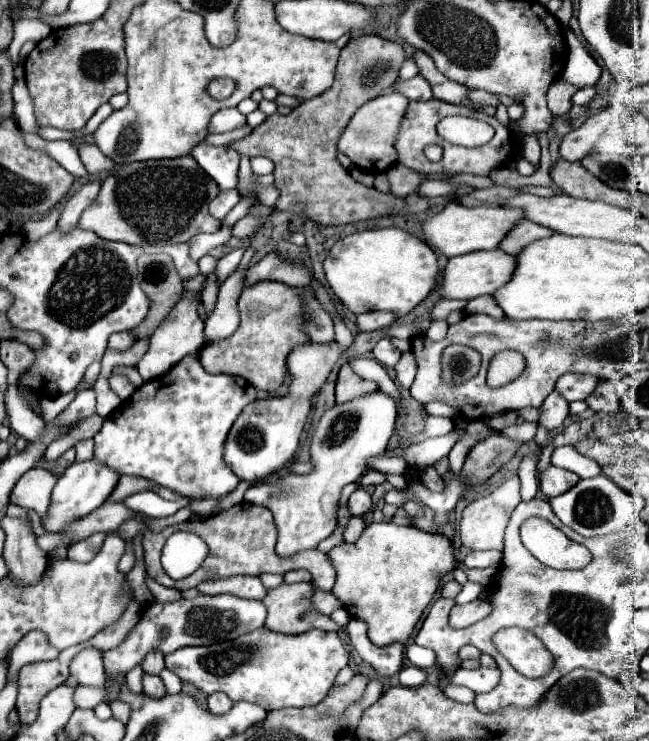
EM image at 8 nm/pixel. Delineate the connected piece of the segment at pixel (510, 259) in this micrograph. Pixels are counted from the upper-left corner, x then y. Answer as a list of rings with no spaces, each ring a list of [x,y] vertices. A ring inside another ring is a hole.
[[[500,249],[492,251],[474,251],[466,255],[452,257],[446,265],[444,279],[442,279],[442,297],[446,299],[474,299],[480,295],[490,295],[504,287],[508,279],[512,277],[512,271],[516,269],[516,257],[508,255]]]

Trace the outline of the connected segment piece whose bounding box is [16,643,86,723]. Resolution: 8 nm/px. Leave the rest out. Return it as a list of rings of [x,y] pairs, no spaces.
[[[81,643],[76,647],[64,649],[60,653],[60,657],[54,661],[28,663],[20,669],[20,675],[18,675],[20,691],[18,691],[16,709],[18,709],[22,723],[32,723],[38,717],[38,705],[40,705],[42,697],[48,691],[60,687],[68,679],[68,675],[70,675],[68,665],[70,665],[72,657],[84,648],[86,647]]]

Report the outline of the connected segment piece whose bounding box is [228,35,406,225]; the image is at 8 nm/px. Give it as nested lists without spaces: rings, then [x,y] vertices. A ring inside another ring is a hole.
[[[360,35],[356,39],[350,39],[348,45],[340,53],[338,67],[336,67],[336,79],[328,91],[324,91],[322,95],[318,95],[314,99],[304,101],[290,115],[276,113],[276,115],[268,117],[260,127],[252,129],[246,137],[228,143],[228,147],[232,147],[234,151],[238,151],[240,155],[246,155],[246,157],[264,155],[274,161],[274,165],[276,165],[274,167],[274,177],[276,177],[274,187],[280,191],[280,197],[275,203],[277,210],[306,213],[310,219],[314,219],[316,223],[322,223],[322,225],[344,225],[344,223],[356,223],[356,221],[364,221],[364,219],[372,219],[372,217],[390,215],[390,213],[402,209],[404,201],[400,197],[394,197],[390,193],[380,193],[374,187],[366,187],[366,185],[354,181],[352,175],[336,159],[336,143],[342,135],[344,125],[348,125],[352,115],[366,101],[378,97],[378,93],[382,89],[388,89],[394,85],[394,81],[398,79],[398,69],[404,61],[406,61],[406,53],[404,53],[402,45],[398,45],[398,43],[384,41],[378,35]]]

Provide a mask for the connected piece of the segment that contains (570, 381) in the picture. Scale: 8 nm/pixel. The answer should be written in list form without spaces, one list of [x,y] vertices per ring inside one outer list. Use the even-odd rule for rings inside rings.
[[[566,373],[556,381],[554,391],[558,391],[568,403],[586,399],[598,383],[598,377],[594,375],[582,375],[582,373]]]

